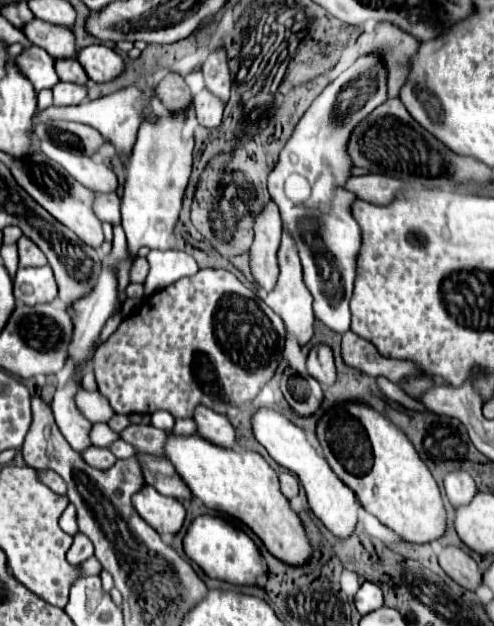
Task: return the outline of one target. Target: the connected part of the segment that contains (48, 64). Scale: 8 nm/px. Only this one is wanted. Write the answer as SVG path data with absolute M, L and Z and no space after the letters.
M29 47L17 57L17 65L21 71L25 71L25 77L33 83L35 91L41 91L45 87L53 87L59 83L59 77L55 73L55 59L47 55L41 47Z

